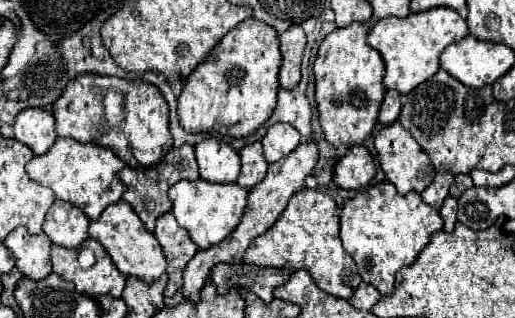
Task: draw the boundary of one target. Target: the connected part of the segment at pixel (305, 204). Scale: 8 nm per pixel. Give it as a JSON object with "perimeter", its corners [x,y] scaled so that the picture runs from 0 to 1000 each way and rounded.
{"perimeter":[[[588,591],[565,616],[542,692],[515,736],[499,742],[499,755],[483,767],[476,792],[476,824],[522,843],[561,843],[561,849],[588,843],[612,874],[623,912],[666,943],[678,943],[678,931],[701,887],[685,811],[666,786],[658,755],[658,679],[650,629],[604,591]]]}

